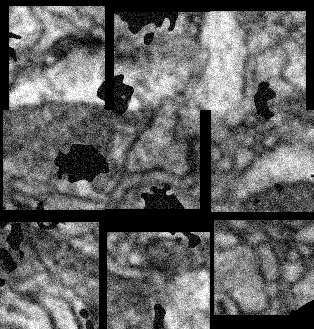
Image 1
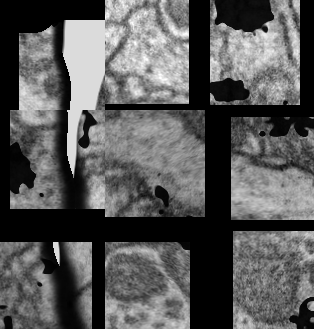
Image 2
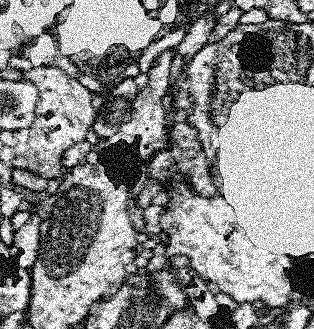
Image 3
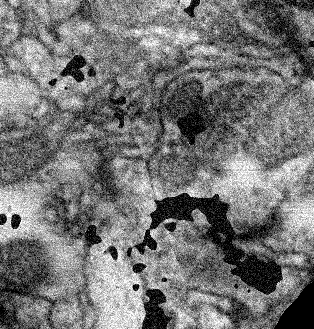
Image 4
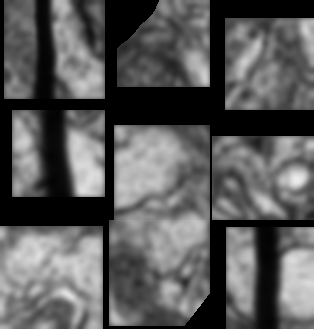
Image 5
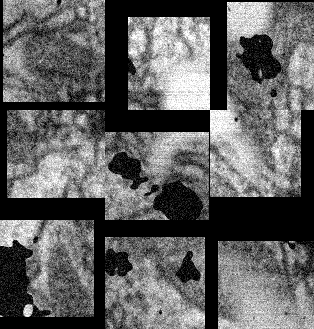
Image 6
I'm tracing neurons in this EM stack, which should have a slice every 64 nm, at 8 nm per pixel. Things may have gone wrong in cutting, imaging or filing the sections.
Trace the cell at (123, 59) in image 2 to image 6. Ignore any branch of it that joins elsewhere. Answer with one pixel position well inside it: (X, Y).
(170, 61)

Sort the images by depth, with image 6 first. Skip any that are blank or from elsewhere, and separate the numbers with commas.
6, 4, 1, 3, 5, 2

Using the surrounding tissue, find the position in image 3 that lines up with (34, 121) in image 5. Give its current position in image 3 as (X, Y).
(89, 139)

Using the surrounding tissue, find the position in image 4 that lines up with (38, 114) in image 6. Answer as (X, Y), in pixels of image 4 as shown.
(53, 226)

